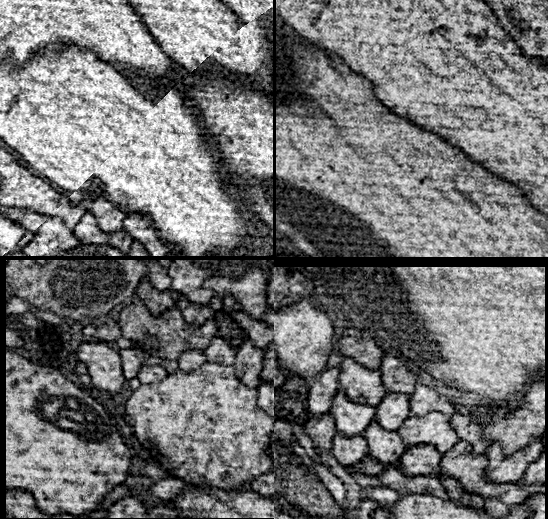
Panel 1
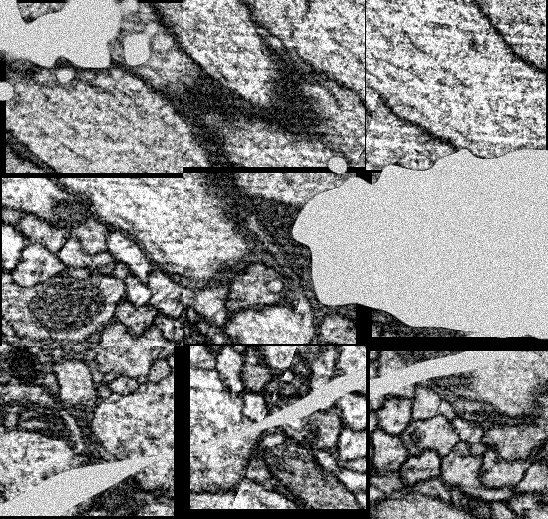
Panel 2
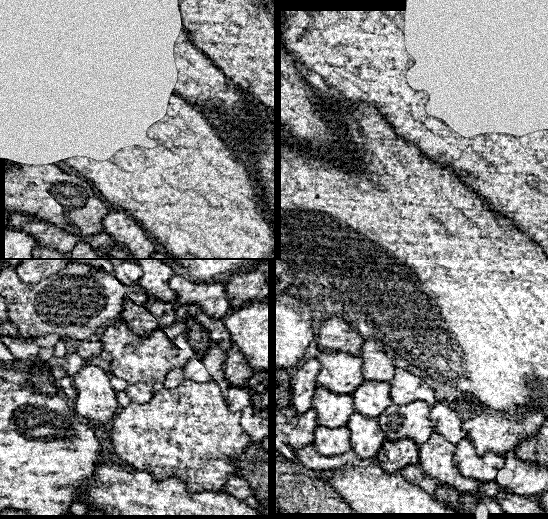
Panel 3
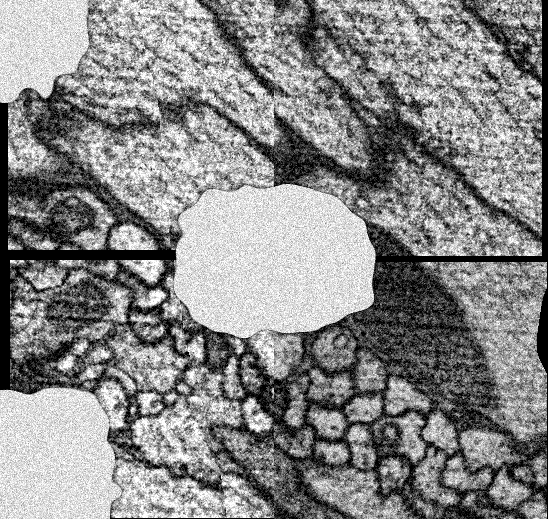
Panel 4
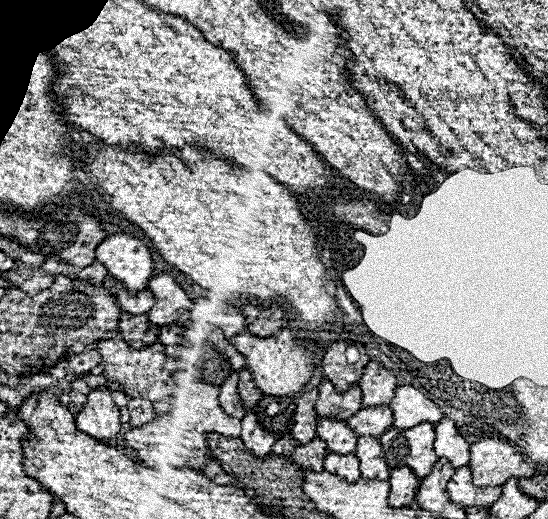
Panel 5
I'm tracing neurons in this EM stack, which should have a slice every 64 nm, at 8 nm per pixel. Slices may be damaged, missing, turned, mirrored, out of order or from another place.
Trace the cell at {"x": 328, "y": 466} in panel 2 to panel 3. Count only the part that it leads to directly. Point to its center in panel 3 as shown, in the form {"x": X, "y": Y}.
{"x": 309, "y": 455}

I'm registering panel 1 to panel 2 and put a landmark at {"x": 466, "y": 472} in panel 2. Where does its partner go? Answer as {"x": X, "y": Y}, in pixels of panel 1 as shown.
{"x": 462, "y": 474}

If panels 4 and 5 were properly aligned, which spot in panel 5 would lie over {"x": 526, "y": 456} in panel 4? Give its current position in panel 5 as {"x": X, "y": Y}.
{"x": 538, "y": 466}

